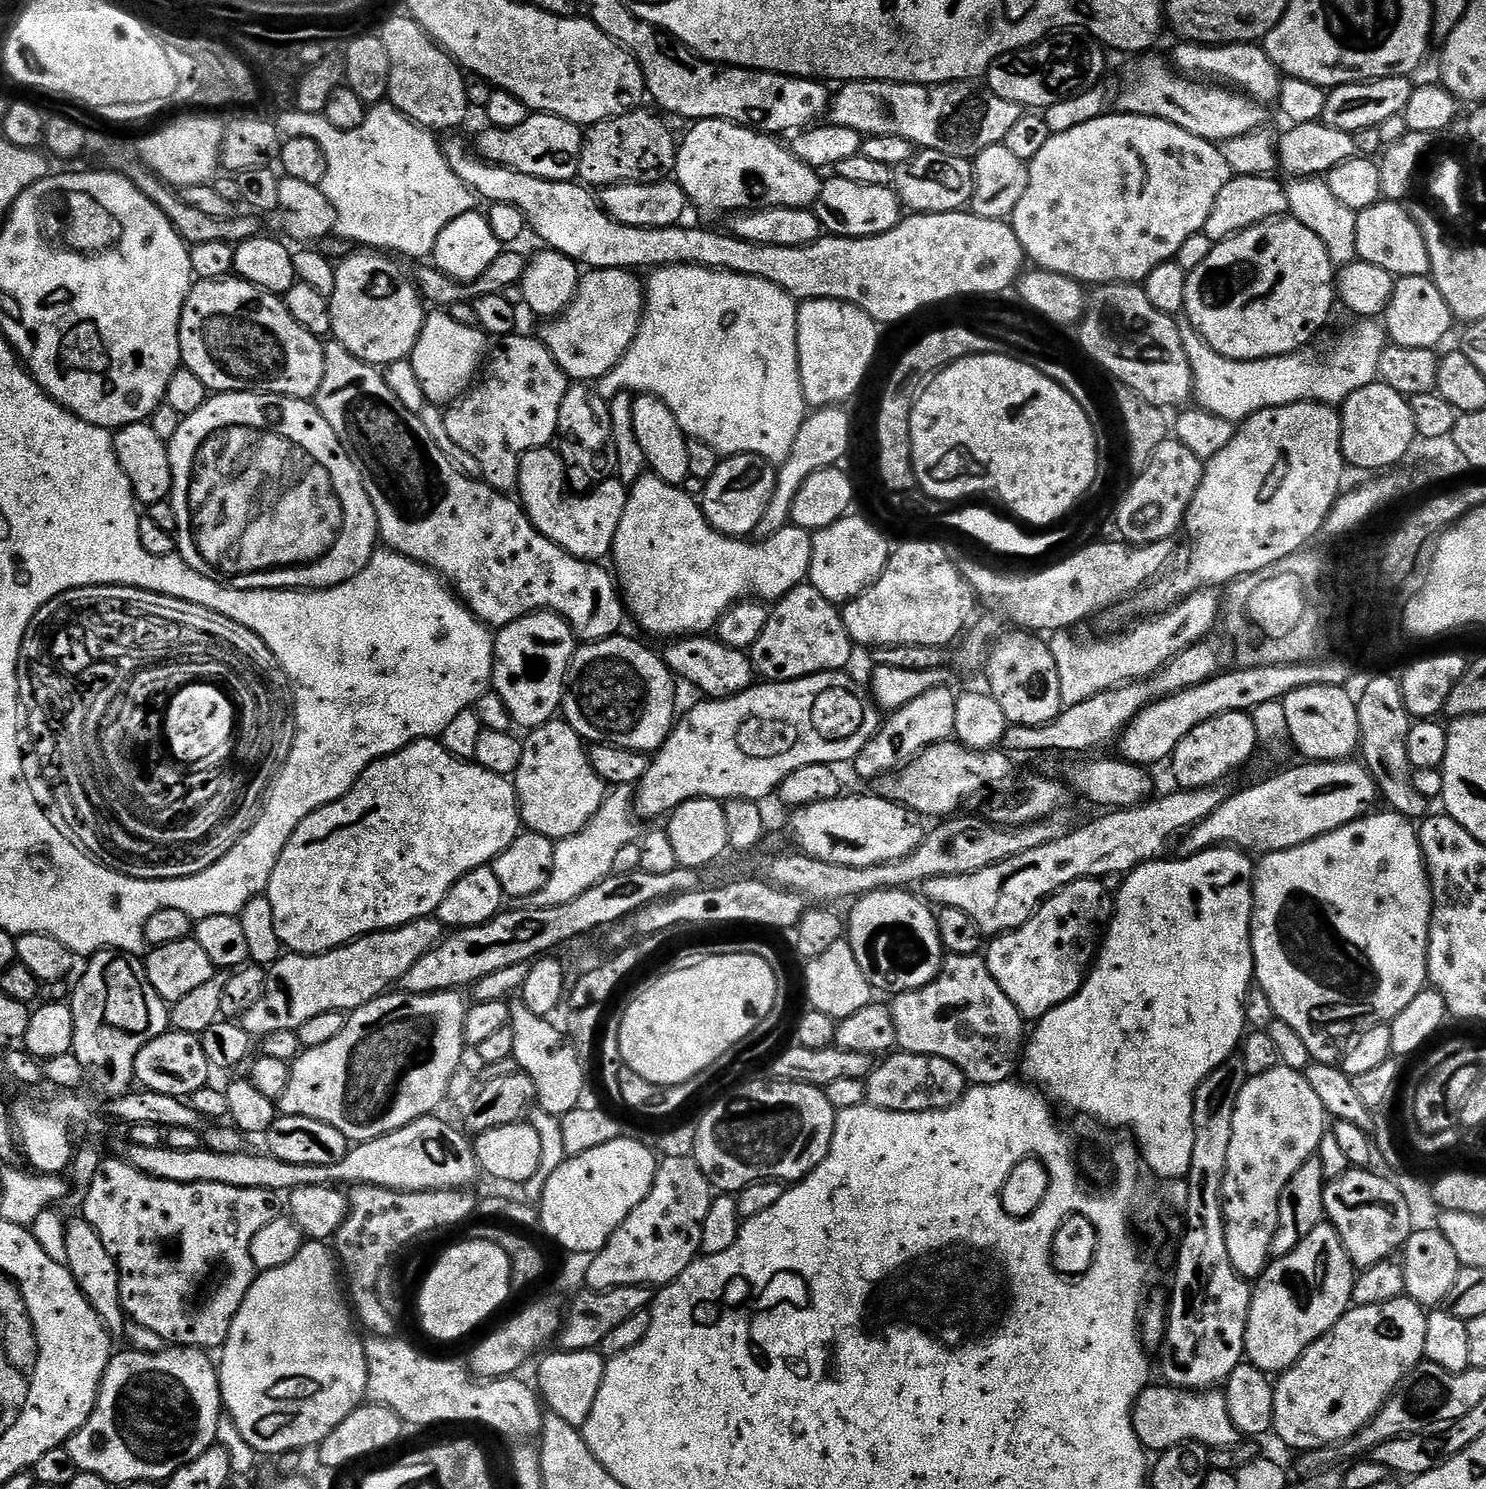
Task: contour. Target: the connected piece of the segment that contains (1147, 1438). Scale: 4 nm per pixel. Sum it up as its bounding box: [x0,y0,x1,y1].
[1132,1386,1242,1454]

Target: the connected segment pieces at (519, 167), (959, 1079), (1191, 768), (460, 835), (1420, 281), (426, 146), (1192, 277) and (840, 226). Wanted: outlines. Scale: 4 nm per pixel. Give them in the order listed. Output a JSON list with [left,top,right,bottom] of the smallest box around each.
[[474,114,584,182],[864,1050,965,1112],[1170,713,1258,790],[267,739,522,956],[1382,275,1454,350],[274,102,477,260],[1183,218,1338,360],[814,174,906,238]]

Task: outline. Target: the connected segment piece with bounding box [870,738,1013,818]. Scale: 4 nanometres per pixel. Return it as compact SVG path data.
M953 738L930 746L921 756L910 761L908 767L877 777L871 781L870 788L875 795L901 804L912 812L919 812L921 817L952 818L963 809L960 807L967 800L1010 779L1012 760L1013 757L1003 750L979 752Z

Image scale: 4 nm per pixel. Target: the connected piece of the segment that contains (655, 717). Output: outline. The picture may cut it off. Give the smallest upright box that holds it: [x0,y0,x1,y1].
[562,634,678,754]

